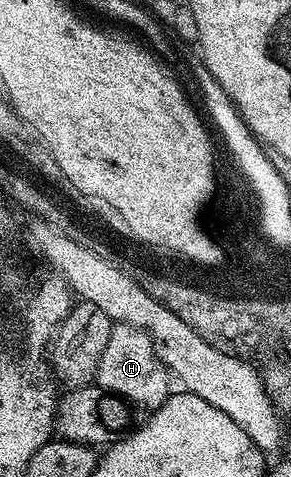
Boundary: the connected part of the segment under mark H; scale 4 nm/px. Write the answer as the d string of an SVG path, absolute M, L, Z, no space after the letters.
M115 324L112 328L108 348L100 356L96 382L103 390L119 394L135 407L143 406L146 412L159 410L172 393L172 375L163 364L154 339L140 327L125 324Z

